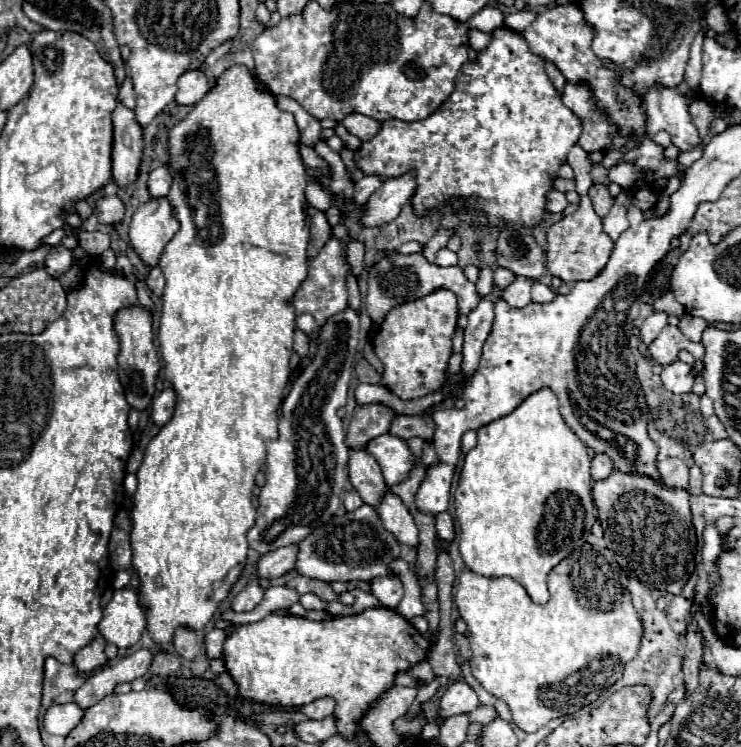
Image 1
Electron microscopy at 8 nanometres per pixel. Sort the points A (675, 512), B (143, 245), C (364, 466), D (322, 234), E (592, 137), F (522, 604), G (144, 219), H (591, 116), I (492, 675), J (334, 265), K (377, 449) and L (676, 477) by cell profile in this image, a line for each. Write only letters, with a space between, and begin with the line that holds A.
A
B G
C
D
E H
F I
J
K
L

